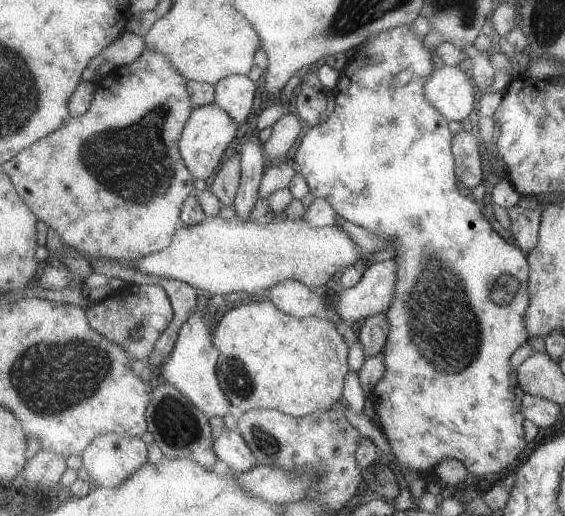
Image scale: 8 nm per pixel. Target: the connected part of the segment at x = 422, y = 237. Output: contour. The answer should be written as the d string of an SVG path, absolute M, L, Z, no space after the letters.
M401 24L393 30L373 35L364 44L358 47L355 55L348 59L347 64L340 70L340 78L333 87L334 108L329 118L318 124L310 126L296 150L291 154L294 168L307 180L309 190L313 198L323 198L335 208L338 216L347 218L357 226L373 232L379 238L389 240L389 248L396 251L395 260L399 260L399 282L397 282L397 294L387 310L387 318L391 322L391 332L387 338L385 353L386 375L381 382L370 392L370 402L375 404L379 414L379 427L391 444L392 453L397 460L397 469L405 466L411 472L419 472L425 478L434 477L434 469L444 460L453 458L465 464L473 475L497 474L505 468L509 468L519 454L527 448L527 436L525 436L524 396L525 390L519 384L518 372L513 372L512 358L515 352L529 340L529 330L525 324L525 316L528 316L530 301L530 274L531 265L526 255L519 246L513 246L504 240L491 226L491 222L483 216L481 206L475 200L463 196L457 188L458 176L456 173L456 157L453 154L452 142L454 135L449 130L449 119L445 118L432 101L425 96L425 87L431 74L439 66L438 59L434 57L434 50L423 46L423 37L416 36L411 24Z

